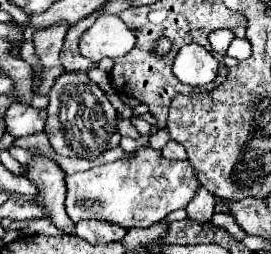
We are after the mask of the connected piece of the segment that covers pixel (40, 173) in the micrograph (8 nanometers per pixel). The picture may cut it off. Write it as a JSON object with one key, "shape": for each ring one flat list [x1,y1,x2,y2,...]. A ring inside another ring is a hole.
{"shape":[[36,153,36,159,28,165,28,179,34,181,40,187,40,197,44,205,50,205,50,219,52,223,64,231,70,233,70,229,74,227,74,223,70,221,70,217,64,211,64,197,66,197,66,185,64,185,64,171,48,157]]}

